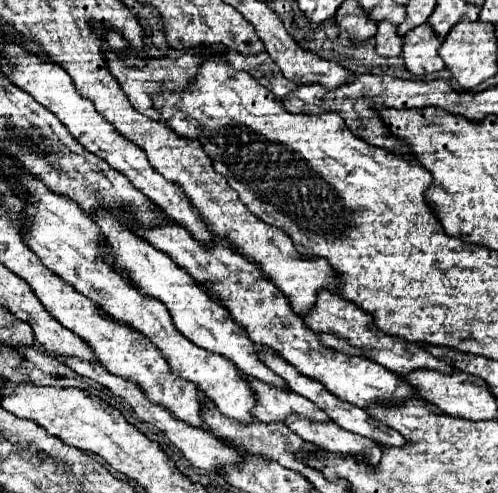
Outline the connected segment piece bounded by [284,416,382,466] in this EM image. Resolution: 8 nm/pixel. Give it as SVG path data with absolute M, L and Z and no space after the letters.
M290 416L284 420L284 424L300 434L300 438L312 442L316 448L322 448L332 454L346 454L346 456L364 456L372 466L380 462L380 446L372 442L370 438L364 438L360 434L348 432L334 422L316 422L312 418L298 418Z

